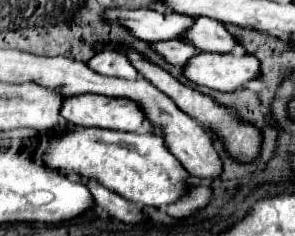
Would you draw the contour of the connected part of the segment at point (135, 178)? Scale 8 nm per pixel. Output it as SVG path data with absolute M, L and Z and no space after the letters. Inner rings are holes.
M73 127L71 131L41 143L37 147L37 157L47 167L59 169L69 177L81 175L85 179L95 179L103 187L143 207L173 205L183 199L183 195L187 195L191 189L191 175L187 175L179 159L175 159L167 151L165 141L159 135L151 133L123 133L109 129Z

